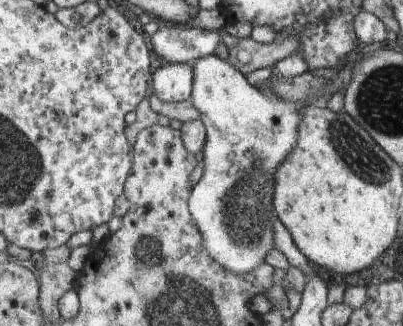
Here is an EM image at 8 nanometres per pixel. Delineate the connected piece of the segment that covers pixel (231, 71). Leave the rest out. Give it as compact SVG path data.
M209 55L193 63L195 73L192 99L200 118L205 123L208 135L203 150L205 172L203 178L196 183L191 193L189 206L191 214L201 228L205 238L205 248L223 264L229 272L239 276L247 276L247 272L255 266L266 262L269 252L276 248L273 220L278 214L273 204L275 176L279 164L293 152L299 144L299 126L303 122L303 105L281 98L269 98L260 91L259 87L251 86L249 80L228 59Z

